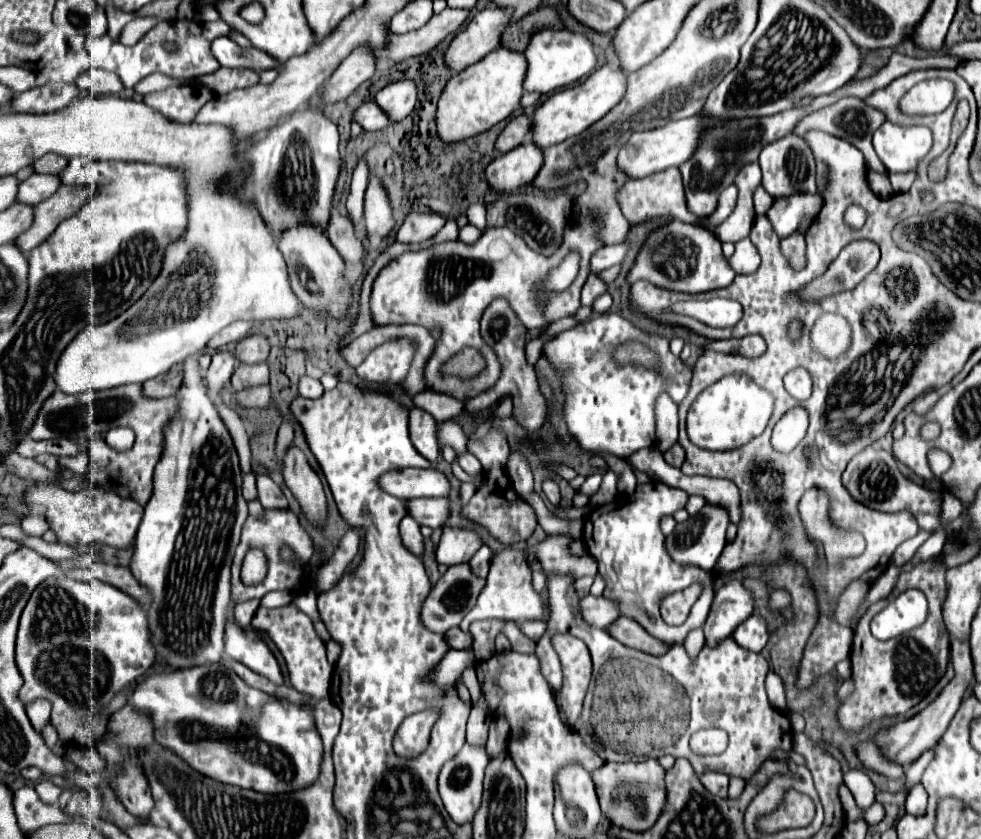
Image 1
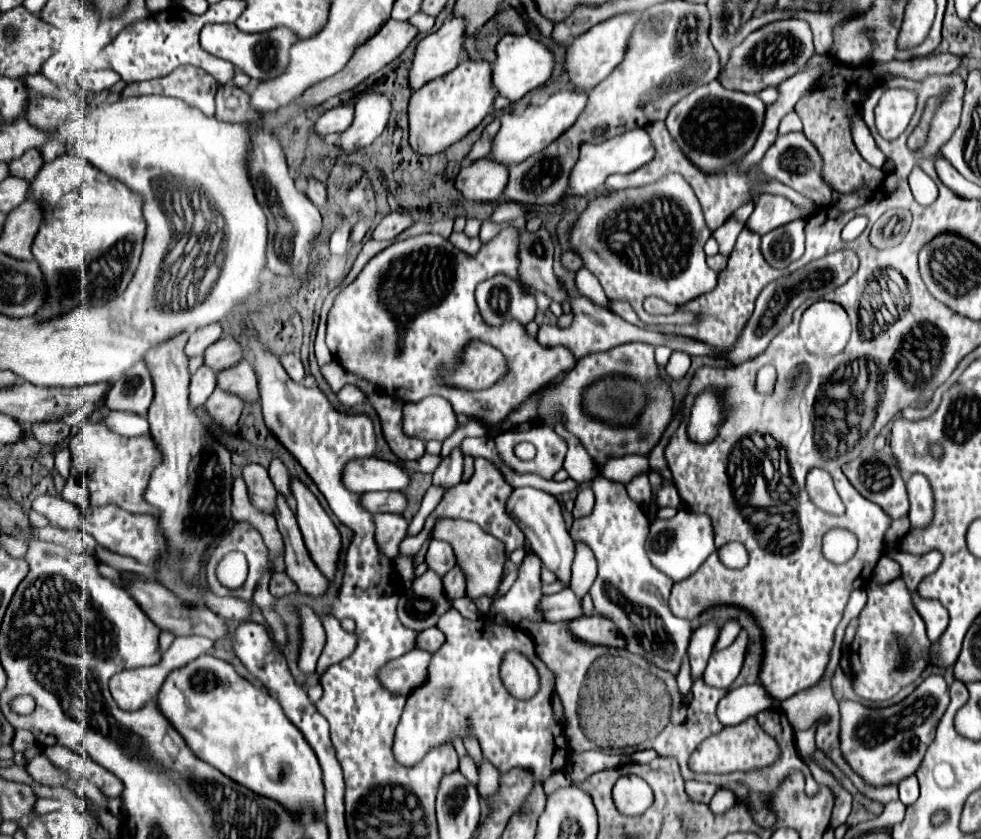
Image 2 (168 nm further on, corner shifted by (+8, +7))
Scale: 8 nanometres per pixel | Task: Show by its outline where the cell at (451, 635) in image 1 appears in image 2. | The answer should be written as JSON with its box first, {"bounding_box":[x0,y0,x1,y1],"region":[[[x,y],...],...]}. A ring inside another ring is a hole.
{"bounding_box":[418,627,444,653],"region":[[[432,627],[432,629],[424,629],[418,633],[418,649],[428,649],[430,653],[436,653],[436,649],[440,649],[444,645],[444,633],[440,633],[440,629]]]}

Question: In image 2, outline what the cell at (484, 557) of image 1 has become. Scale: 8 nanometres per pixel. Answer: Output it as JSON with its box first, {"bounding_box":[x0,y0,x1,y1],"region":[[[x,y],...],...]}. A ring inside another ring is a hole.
{"bounding_box":[444,565,466,599],"region":[[[454,565],[446,575],[444,575],[444,591],[448,597],[456,599],[456,597],[462,597],[464,595],[464,589],[466,589],[466,577],[464,577],[464,571]]]}

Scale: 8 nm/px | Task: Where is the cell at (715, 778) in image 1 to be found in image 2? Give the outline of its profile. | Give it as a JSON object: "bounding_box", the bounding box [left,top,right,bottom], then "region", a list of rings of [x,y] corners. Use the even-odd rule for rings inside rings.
{"bounding_box":[686,781,718,803],"region":[[[686,781],[686,793],[690,795],[690,799],[694,801],[702,801],[702,803],[710,803],[710,799],[714,797],[714,793],[718,791],[716,785],[712,783],[702,783],[702,781]]]}

